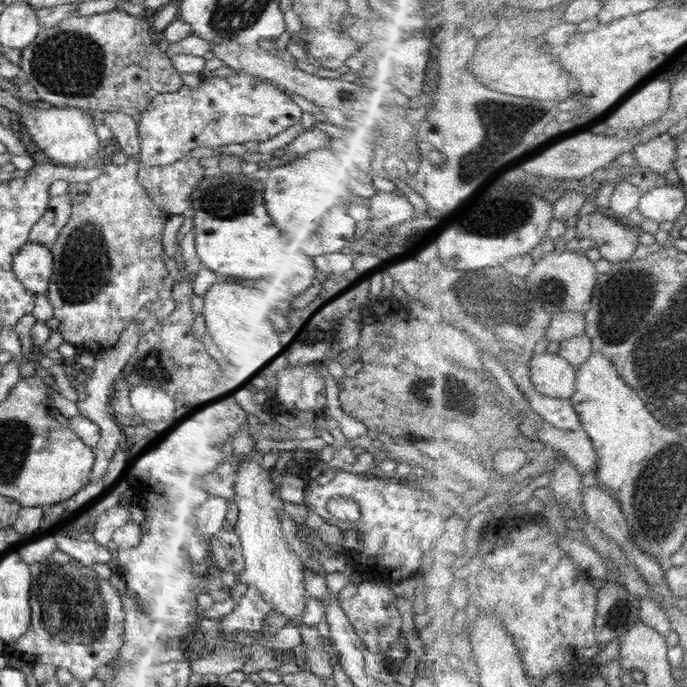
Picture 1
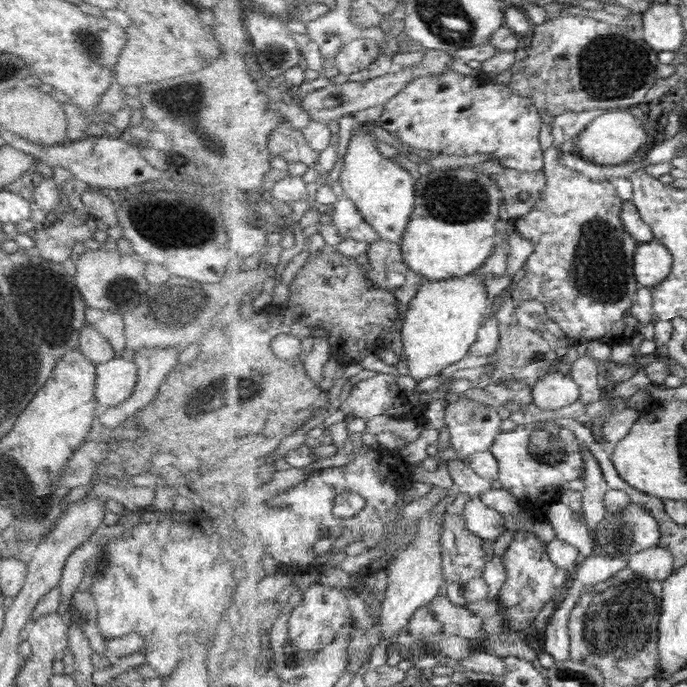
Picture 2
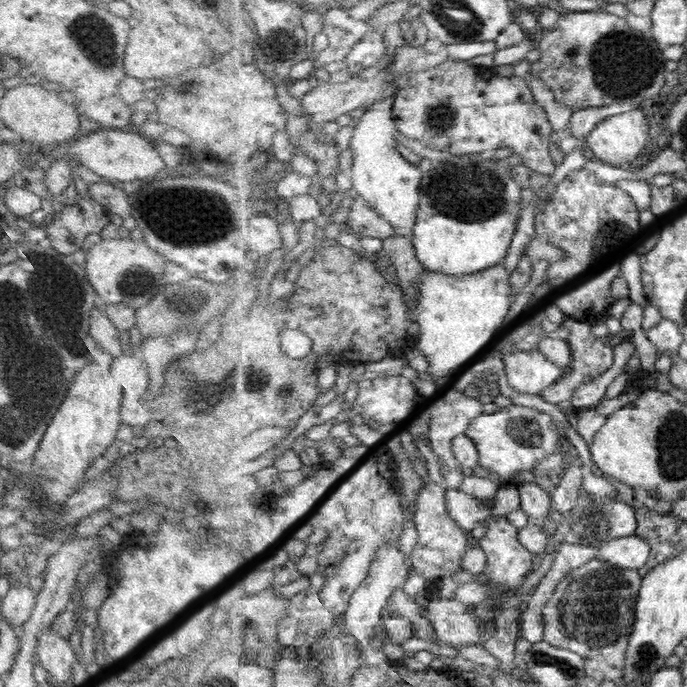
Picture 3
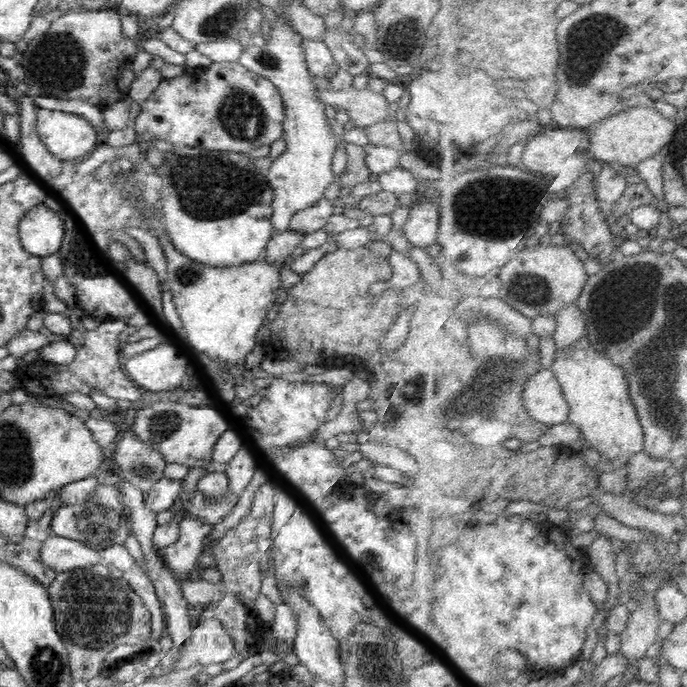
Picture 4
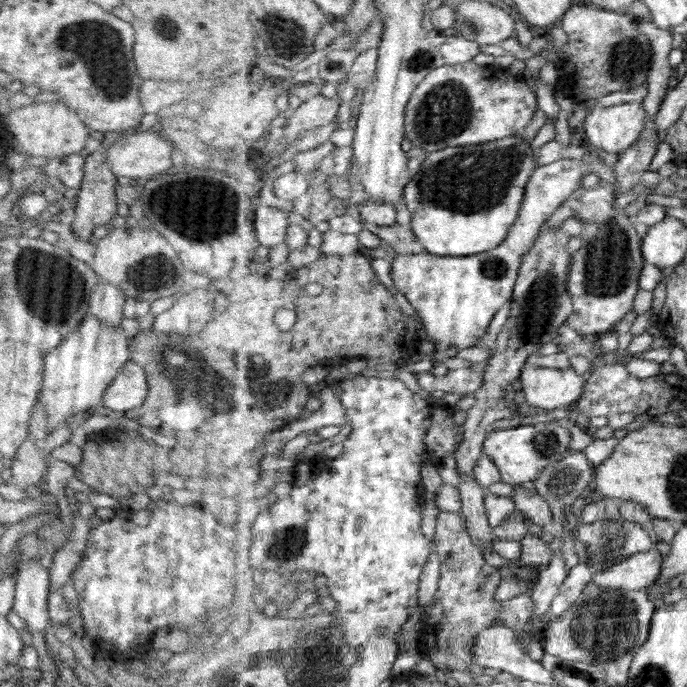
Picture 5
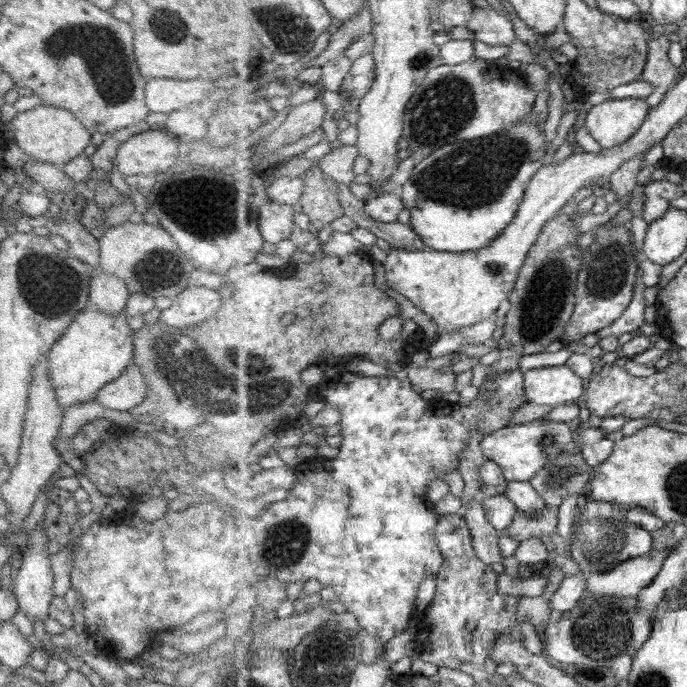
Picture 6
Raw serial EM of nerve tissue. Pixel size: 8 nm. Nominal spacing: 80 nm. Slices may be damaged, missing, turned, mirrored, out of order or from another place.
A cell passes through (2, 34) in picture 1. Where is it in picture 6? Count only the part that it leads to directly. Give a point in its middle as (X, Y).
(668, 5)

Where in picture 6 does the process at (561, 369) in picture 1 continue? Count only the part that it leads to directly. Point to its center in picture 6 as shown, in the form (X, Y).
(127, 391)

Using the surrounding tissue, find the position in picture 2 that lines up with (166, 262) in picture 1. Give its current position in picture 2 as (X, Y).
(517, 266)

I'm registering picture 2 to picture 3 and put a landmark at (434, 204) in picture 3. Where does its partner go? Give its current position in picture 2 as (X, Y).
(424, 205)

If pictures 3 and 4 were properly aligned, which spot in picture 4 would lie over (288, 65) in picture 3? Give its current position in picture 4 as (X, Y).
(396, 65)

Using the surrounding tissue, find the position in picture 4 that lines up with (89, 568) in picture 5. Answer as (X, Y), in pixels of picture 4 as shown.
(582, 583)

